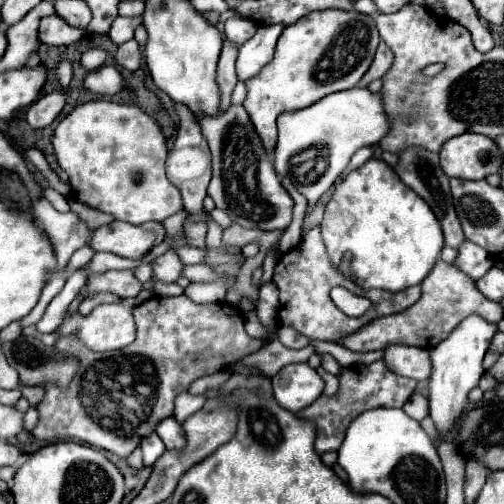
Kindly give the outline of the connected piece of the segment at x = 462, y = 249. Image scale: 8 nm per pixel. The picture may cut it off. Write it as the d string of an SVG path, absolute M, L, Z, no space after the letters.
M466 239L458 247L458 255L454 259L454 265L462 273L470 275L476 281L476 279L480 279L480 275L484 275L494 265L494 261L482 247L478 247L478 245L474 245L472 241Z

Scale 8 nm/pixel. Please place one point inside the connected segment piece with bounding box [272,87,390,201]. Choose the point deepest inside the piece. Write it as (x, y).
(315, 144)

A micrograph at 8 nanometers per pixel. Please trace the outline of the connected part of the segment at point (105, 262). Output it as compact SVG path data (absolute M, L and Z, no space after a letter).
M96 253L86 267L90 267L88 273L92 275L92 273L104 273L106 269L134 269L134 267L138 267L138 265L142 265L142 263L144 263L144 261L122 259L122 257L112 255L112 253Z

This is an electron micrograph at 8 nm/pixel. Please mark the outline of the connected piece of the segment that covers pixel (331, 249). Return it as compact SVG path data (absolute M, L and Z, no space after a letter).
M370 159L362 167L350 171L342 183L336 185L332 199L326 205L324 219L322 219L322 235L326 229L324 245L328 251L328 257L334 265L334 269L340 267L342 257L350 255L350 273L356 285L362 289L384 289L384 291L400 291L410 285L418 285L436 263L444 239L440 233L440 223L436 221L432 209L408 189L400 177L392 171L390 165L386 165L382 159Z

